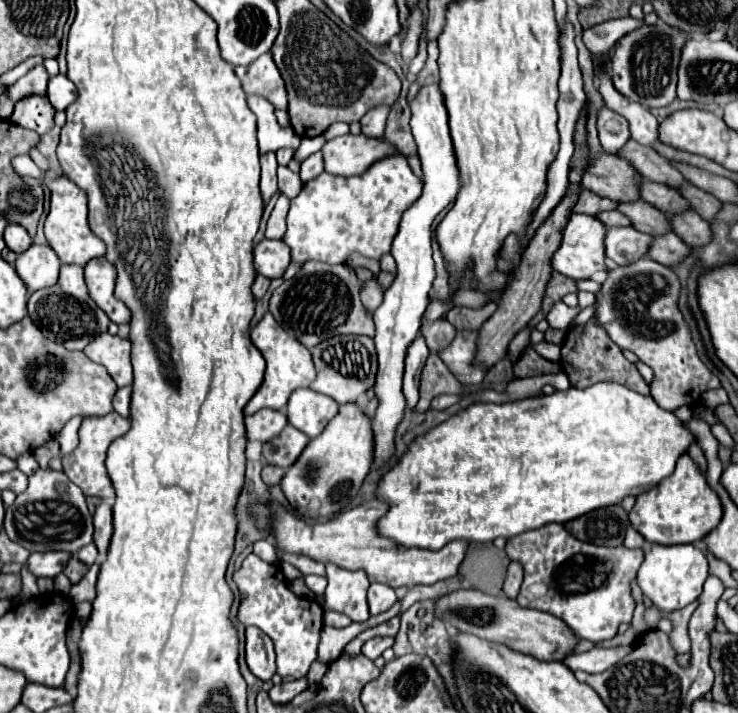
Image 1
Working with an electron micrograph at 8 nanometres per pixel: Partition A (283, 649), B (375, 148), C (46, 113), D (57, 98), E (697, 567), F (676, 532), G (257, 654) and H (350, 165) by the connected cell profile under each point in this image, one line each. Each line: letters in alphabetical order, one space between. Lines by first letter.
A
B H
C
D
E
F
G

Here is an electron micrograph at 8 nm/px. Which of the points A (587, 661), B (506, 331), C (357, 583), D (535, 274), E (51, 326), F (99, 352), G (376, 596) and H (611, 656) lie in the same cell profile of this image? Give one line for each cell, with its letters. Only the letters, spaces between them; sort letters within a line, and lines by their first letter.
A H
B D
C
E
F
G

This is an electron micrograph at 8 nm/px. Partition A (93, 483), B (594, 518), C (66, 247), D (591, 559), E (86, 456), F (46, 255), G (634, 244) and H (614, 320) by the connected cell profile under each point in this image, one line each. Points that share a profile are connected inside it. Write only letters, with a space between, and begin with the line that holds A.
A E
B
C
D
F
G
H

